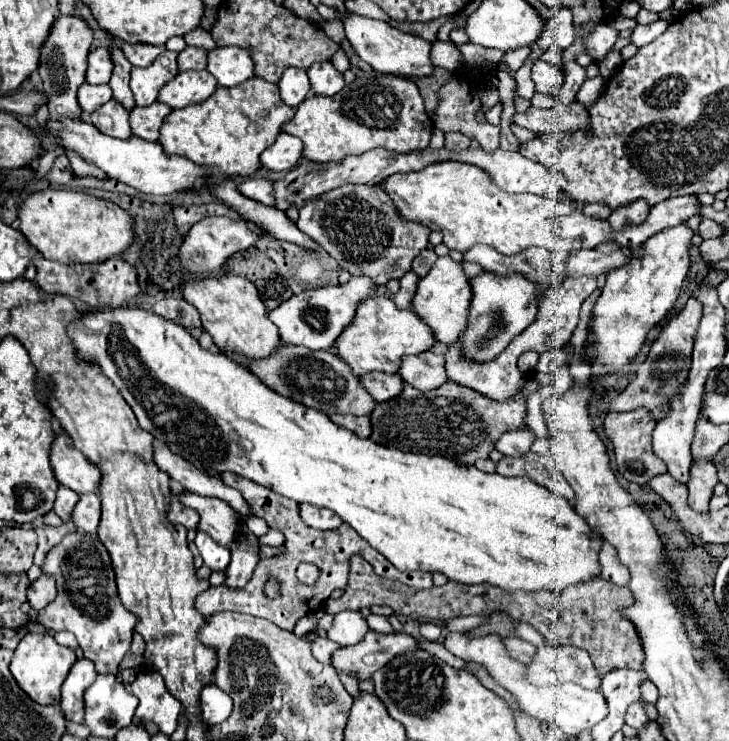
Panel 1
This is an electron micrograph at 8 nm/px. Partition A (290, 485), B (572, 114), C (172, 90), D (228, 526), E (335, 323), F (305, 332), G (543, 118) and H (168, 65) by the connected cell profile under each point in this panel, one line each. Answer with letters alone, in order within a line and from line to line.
A
B G
C
D
E F
H

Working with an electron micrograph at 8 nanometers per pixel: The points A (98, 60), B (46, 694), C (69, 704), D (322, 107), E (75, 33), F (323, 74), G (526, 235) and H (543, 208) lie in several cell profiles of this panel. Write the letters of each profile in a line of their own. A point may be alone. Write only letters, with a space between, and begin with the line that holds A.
A
B
C
D
E
F
G H

